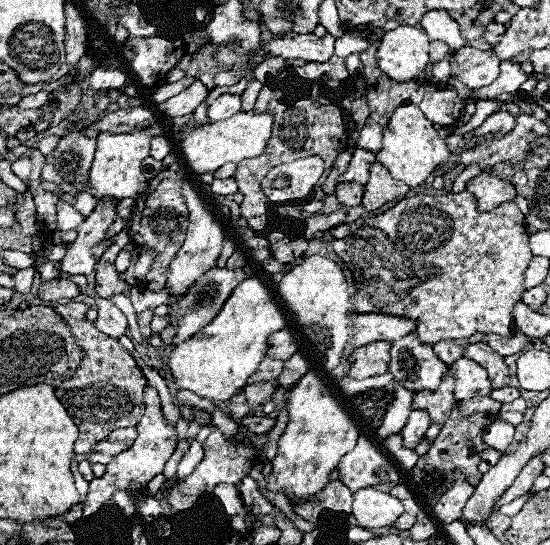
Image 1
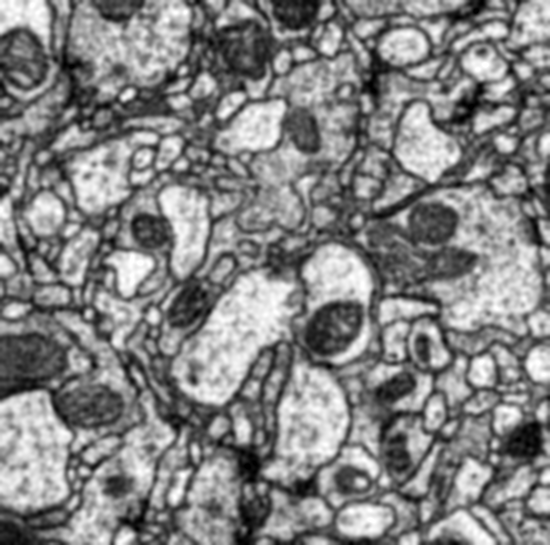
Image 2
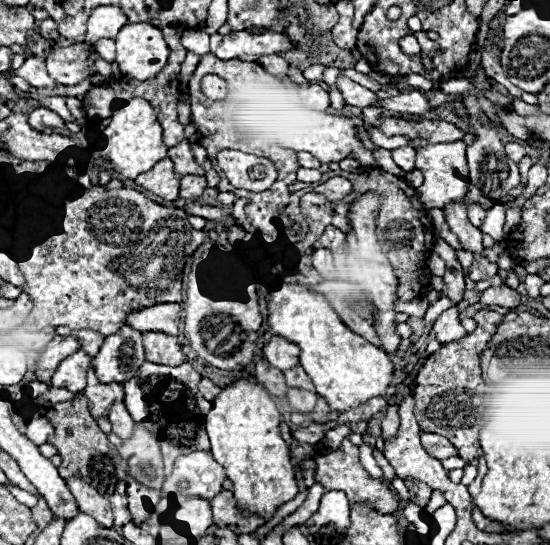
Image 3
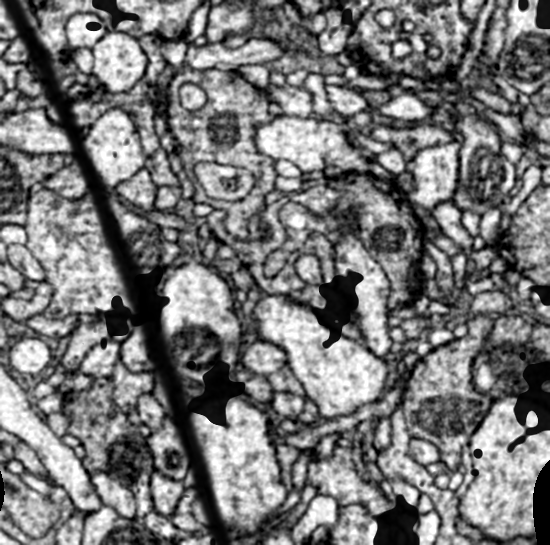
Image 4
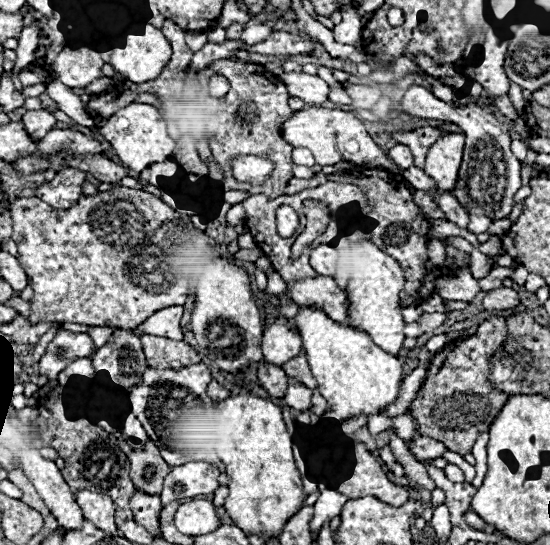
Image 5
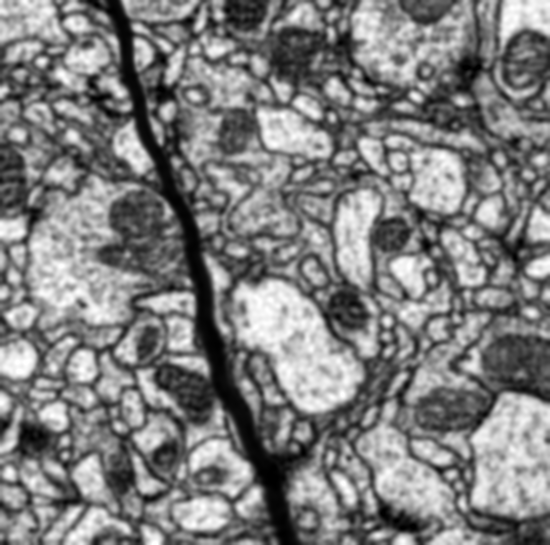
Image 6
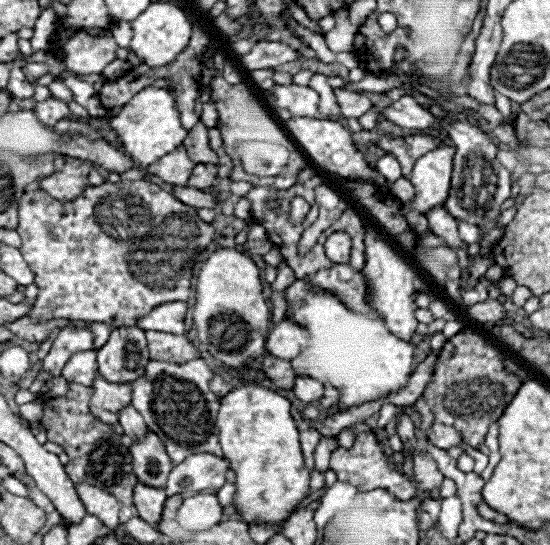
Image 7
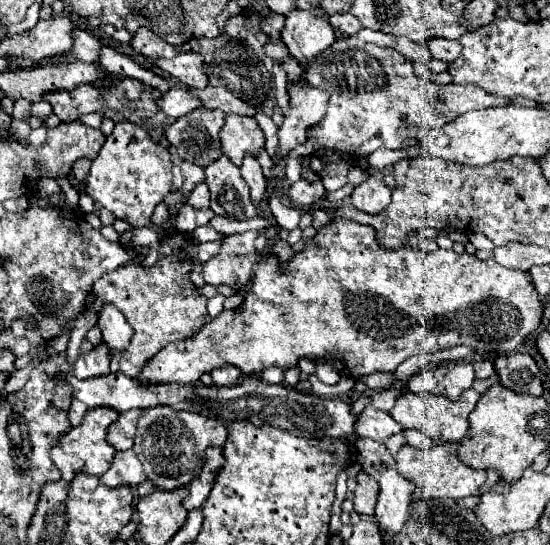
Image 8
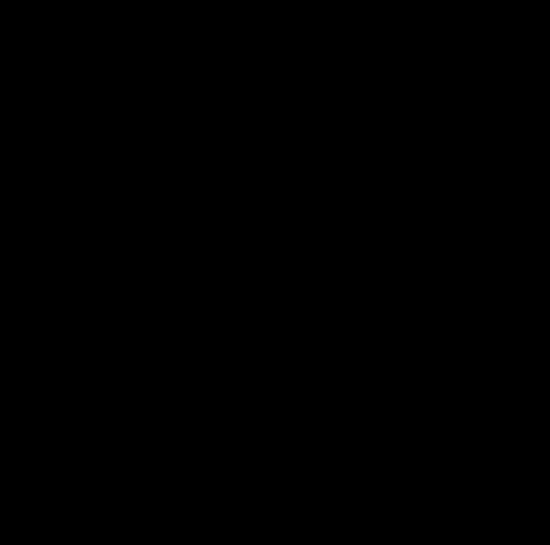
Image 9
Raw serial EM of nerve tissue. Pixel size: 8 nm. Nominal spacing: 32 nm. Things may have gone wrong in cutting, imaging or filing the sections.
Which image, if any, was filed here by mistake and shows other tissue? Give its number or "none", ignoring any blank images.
8

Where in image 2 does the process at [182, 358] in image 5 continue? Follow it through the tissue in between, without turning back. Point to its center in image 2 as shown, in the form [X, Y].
[393, 338]

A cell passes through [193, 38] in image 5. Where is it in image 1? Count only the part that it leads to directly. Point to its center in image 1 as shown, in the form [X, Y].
[343, 46]

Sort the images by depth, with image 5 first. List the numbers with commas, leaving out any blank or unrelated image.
5, 7, 4, 3, 1, 6, 2

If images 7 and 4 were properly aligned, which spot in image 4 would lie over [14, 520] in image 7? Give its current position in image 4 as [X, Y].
[29, 515]

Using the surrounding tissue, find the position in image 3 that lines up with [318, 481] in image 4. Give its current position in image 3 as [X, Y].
[329, 476]

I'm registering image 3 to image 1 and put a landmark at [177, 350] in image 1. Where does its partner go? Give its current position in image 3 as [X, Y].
[381, 356]

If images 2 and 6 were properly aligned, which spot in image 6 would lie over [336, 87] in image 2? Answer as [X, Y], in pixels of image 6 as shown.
[202, 91]

